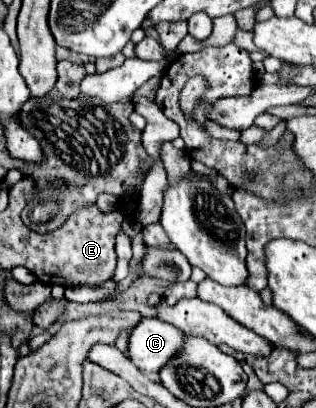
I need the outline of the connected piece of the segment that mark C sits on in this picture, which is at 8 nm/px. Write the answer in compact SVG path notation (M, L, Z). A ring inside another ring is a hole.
M145 317L129 335L131 361L145 373L159 373L161 365L167 365L185 347L185 337L169 323Z

